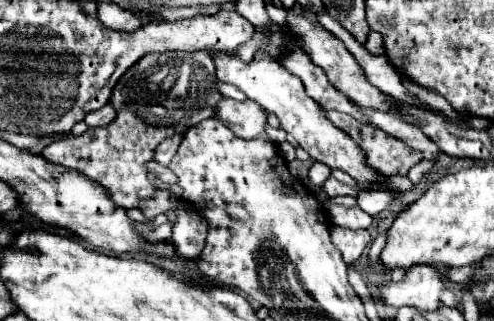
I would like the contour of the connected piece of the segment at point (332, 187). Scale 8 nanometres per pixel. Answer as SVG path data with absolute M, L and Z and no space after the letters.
M329 179L329 181L323 185L323 189L325 189L327 195L331 195L331 197L337 197L337 195L351 195L351 197L357 197L357 195L359 195L359 191L357 191L355 187L345 185L345 183L339 183L337 179Z

